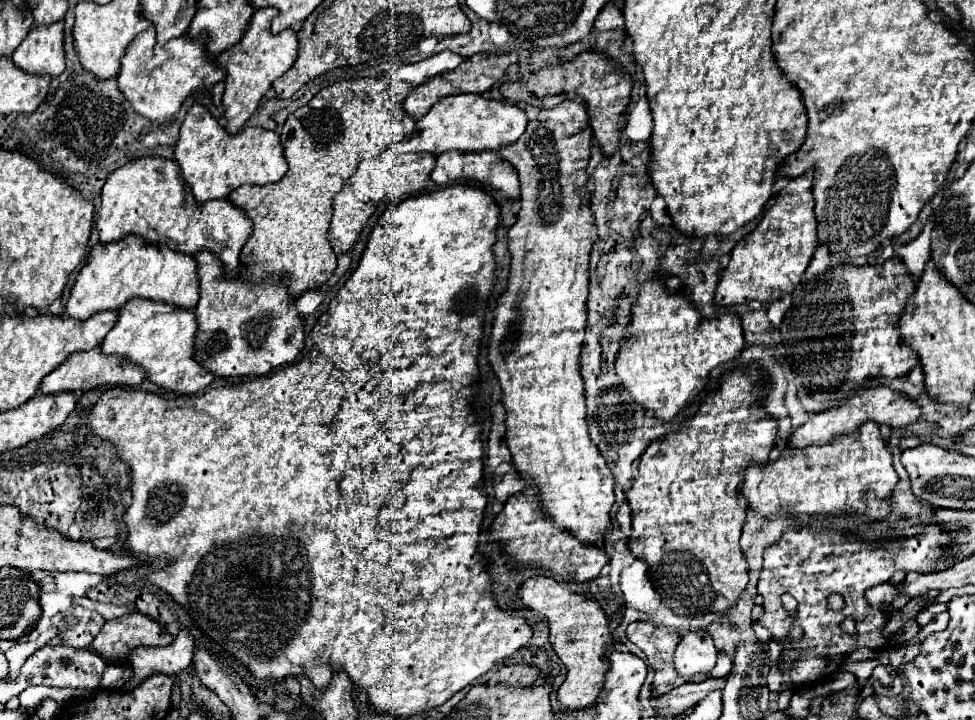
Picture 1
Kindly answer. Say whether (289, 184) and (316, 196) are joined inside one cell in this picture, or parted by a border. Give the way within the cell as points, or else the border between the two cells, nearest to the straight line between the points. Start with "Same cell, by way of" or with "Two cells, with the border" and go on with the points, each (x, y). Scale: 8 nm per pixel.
Same cell, by way of (301, 194)

